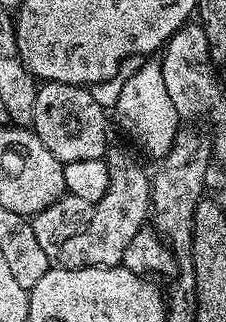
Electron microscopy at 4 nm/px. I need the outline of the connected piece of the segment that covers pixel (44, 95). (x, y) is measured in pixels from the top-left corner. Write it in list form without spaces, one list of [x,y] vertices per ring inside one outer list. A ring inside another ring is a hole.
[[[49,80],[36,89],[30,127],[42,146],[46,146],[46,150],[50,150],[50,154],[54,154],[54,158],[58,158],[63,165],[104,160],[110,148],[108,116],[109,113],[92,97],[87,87]]]

